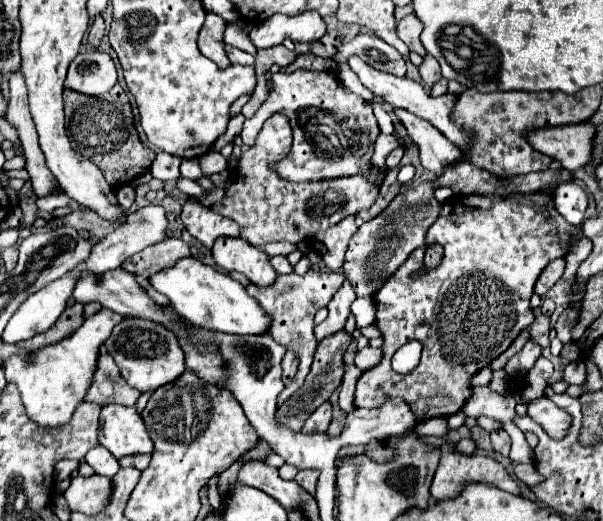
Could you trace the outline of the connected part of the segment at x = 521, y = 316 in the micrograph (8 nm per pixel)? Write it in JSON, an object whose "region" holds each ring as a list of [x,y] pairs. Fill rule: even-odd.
{"region":[[[533,192],[533,194],[513,194],[513,196],[505,196],[505,198],[503,198],[503,196],[493,196],[493,194],[485,194],[485,196],[471,194],[471,196],[453,196],[453,198],[449,198],[447,202],[443,202],[441,216],[437,218],[437,224],[433,224],[433,226],[429,228],[427,238],[425,238],[425,246],[413,250],[411,256],[405,260],[405,264],[401,264],[401,268],[399,268],[393,276],[389,276],[389,280],[385,280],[385,284],[375,292],[375,298],[373,298],[373,300],[375,300],[375,326],[377,326],[377,330],[381,332],[381,338],[383,338],[383,360],[381,360],[377,366],[373,366],[371,370],[363,372],[361,378],[357,380],[357,390],[355,390],[355,400],[353,400],[355,408],[367,408],[367,410],[371,410],[371,408],[381,408],[389,398],[397,398],[397,396],[399,396],[399,398],[403,398],[403,400],[409,404],[409,408],[411,408],[411,412],[413,412],[413,416],[415,416],[415,422],[423,422],[423,420],[429,420],[429,418],[435,418],[435,416],[451,416],[451,414],[459,412],[459,410],[463,408],[463,404],[471,398],[471,378],[473,378],[481,368],[489,366],[491,360],[495,360],[499,354],[503,354],[503,352],[511,346],[511,342],[519,336],[519,332],[525,330],[525,328],[535,320],[533,308],[531,308],[531,304],[529,304],[529,300],[531,300],[531,296],[533,296],[533,286],[535,286],[539,274],[543,272],[543,268],[545,268],[551,260],[555,260],[555,258],[559,258],[559,256],[565,256],[565,254],[569,252],[569,246],[571,246],[573,238],[577,238],[577,236],[583,236],[583,230],[581,230],[581,228],[575,228],[575,226],[571,226],[571,224],[565,222],[565,218],[555,210],[553,198],[551,198],[549,194]],[[433,244],[441,244],[441,246],[443,246],[443,260],[441,260],[439,266],[435,266],[435,268],[429,270],[429,268],[425,268],[425,264],[423,264],[423,256],[425,256],[425,250],[427,250],[429,246],[433,246]],[[415,272],[419,272],[417,278],[411,276],[411,274],[415,274]],[[409,340],[419,340],[419,342],[423,344],[423,354],[421,354],[419,366],[417,366],[413,372],[409,372],[407,376],[401,376],[401,374],[393,372],[393,368],[391,368],[391,358],[393,358],[393,354],[395,354],[403,344],[407,344]]]}

